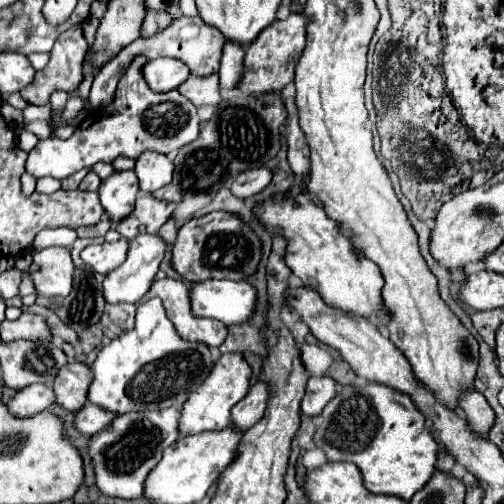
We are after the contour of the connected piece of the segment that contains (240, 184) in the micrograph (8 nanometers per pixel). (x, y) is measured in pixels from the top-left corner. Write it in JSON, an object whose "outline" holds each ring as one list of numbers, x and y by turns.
{"outline":[[256,168,256,170,246,170,242,174,238,174,238,178,232,184,232,194,238,198,250,198,260,194,272,180,272,170,268,168]]}

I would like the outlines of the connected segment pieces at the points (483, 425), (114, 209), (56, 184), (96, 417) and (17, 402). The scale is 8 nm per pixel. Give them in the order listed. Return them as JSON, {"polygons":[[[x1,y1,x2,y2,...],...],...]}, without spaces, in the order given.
{"polygons":[[[468,388,466,392,460,394,458,406,464,410,470,428,472,428,478,436,488,436,488,430,490,430,492,424,494,424,494,412,492,412,492,408,488,406,486,398,484,398,478,390]],[[114,172,110,178,106,178,100,184,100,204,112,224,116,226,120,220,124,220,132,210,138,194,138,182,136,174,130,172]],[[40,178,40,180,36,182,36,192,52,194,54,190,60,190,60,180,54,180,54,178]],[[88,402,76,416,76,428,82,434,96,434,100,430,104,430,104,426,112,424,112,418,116,418,114,414,108,414,108,410,100,410,100,406,92,406,92,402]],[[32,384,32,386,26,386,20,392,16,392,16,396,8,402,8,408,14,416,26,418,26,416,34,416,34,414,46,410,48,406,52,406,54,398,56,398,56,394,50,386]]]}

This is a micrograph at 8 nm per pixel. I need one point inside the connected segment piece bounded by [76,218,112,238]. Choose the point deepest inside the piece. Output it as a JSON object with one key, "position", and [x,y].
{"position":[103,226]}

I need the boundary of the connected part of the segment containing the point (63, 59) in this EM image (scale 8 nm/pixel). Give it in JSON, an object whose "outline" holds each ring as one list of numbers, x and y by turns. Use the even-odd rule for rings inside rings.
{"outline":[[76,24,72,28,68,28,64,34,58,36,52,52,50,52,50,62,46,64,44,70,36,72,36,78,24,88,24,100,30,104,48,104,50,94,56,90,64,90,64,92,72,92,80,80,82,80,82,62,84,62,84,54,86,54,86,38,82,32,82,26]]}

